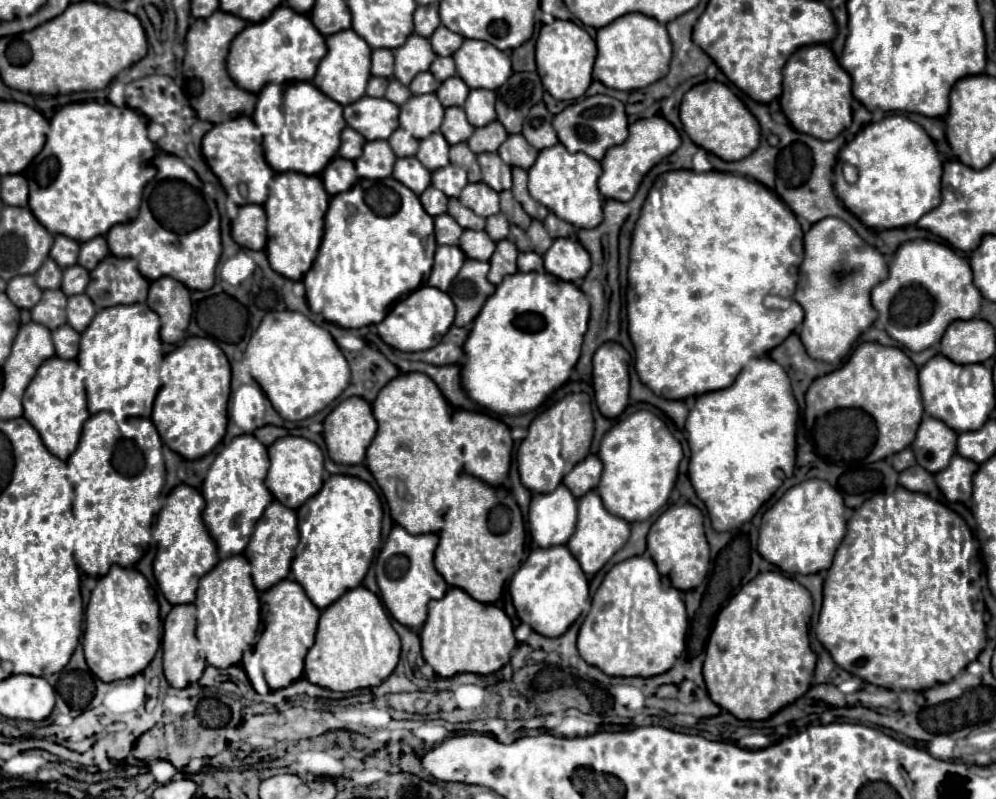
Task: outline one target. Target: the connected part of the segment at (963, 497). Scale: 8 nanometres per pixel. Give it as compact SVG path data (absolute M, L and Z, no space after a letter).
M954 455L950 465L936 473L936 483L944 497L952 503L968 503L972 499L972 475L976 473L978 465L974 461L968 461L960 455Z

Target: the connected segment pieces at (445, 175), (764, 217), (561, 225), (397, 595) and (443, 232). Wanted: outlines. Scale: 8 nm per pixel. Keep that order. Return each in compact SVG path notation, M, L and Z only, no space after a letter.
M446 165L444 169L432 173L432 185L436 185L436 189L444 191L448 197L460 197L462 189L468 185L466 169L458 165Z
M668 171L660 175L650 189L648 199L644 201L642 213L636 221L634 233L632 233L632 247L630 247L630 264L628 267L628 287L626 287L626 309L628 309L628 333L636 351L636 371L640 375L640 381L650 387L658 397L682 401L690 395L702 395L718 389L726 389L734 383L742 367L754 359L768 355L776 345L780 345L804 319L802 307L794 301L788 309L768 309L764 307L766 295L778 295L792 299L798 283L798 267L802 261L802 227L796 221L794 213L772 193L768 187L752 181L742 175L734 173L720 173L720 171L708 171L708 173L696 173L696 171Z
M548 213L548 217L544 219L544 227L548 229L548 233L550 233L552 239L558 239L558 237L572 237L572 235L574 235L574 227L568 225L566 221L562 221L560 217L556 217L554 213Z
M394 525L382 551L376 559L376 581L382 593L382 601L392 613L392 617L412 629L420 631L426 621L428 603L432 599L442 599L448 591L446 581L434 569L434 549L438 545L438 535L424 533L424 535L410 535L404 527Z
M448 213L434 217L434 227L438 245L458 245L460 235L464 233L464 229L460 229L460 225L456 225L456 221Z

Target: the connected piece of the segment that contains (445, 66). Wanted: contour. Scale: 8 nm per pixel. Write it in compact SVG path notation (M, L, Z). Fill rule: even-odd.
M436 57L436 61L430 65L430 73L436 77L436 81L444 81L452 75L456 75L456 67L452 57Z

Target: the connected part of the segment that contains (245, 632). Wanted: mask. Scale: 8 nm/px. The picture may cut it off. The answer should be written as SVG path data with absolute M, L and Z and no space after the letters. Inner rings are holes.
M244 555L222 559L210 573L206 573L200 579L198 597L192 602L192 605L196 607L194 635L200 643L200 657L206 659L206 666L212 665L218 669L228 669L232 665L238 665L242 659L242 665L254 690L261 695L272 692L266 683L264 669L262 669L262 651L260 651L262 603L260 603L258 591L252 583L248 559ZM252 645L254 645L252 650L246 653ZM242 655L244 655L243 658Z

